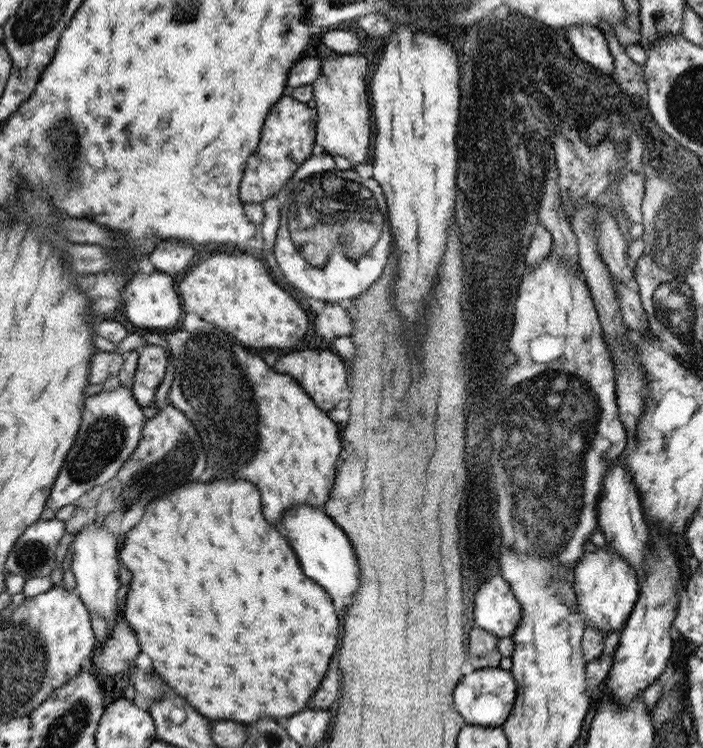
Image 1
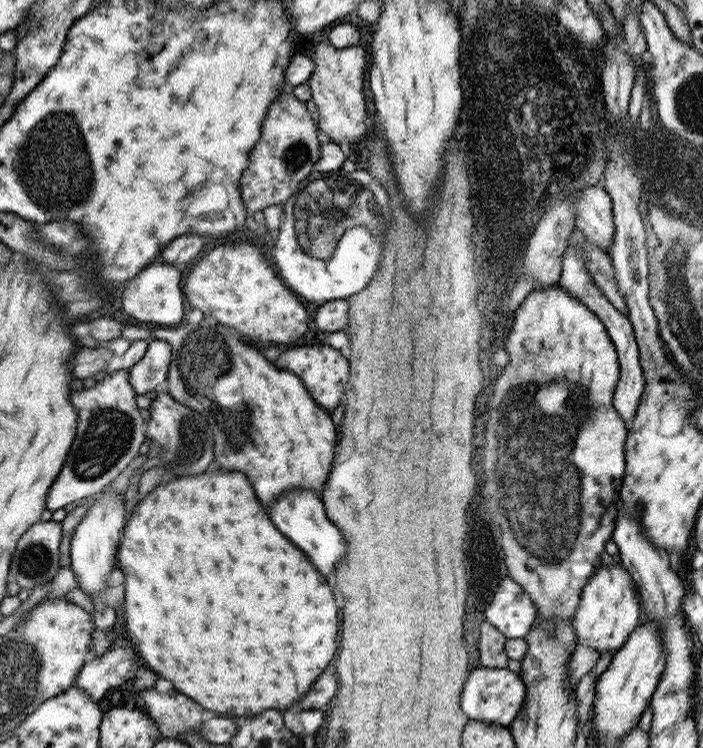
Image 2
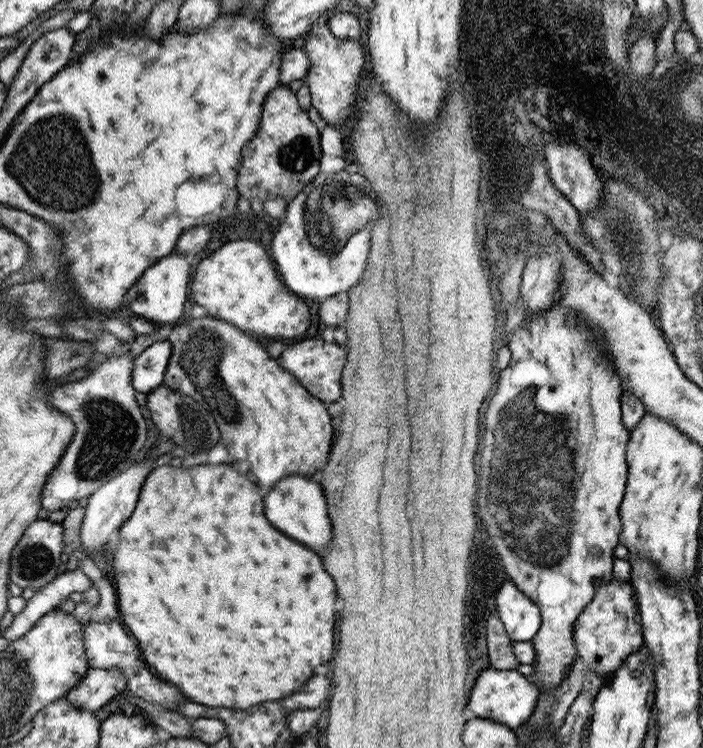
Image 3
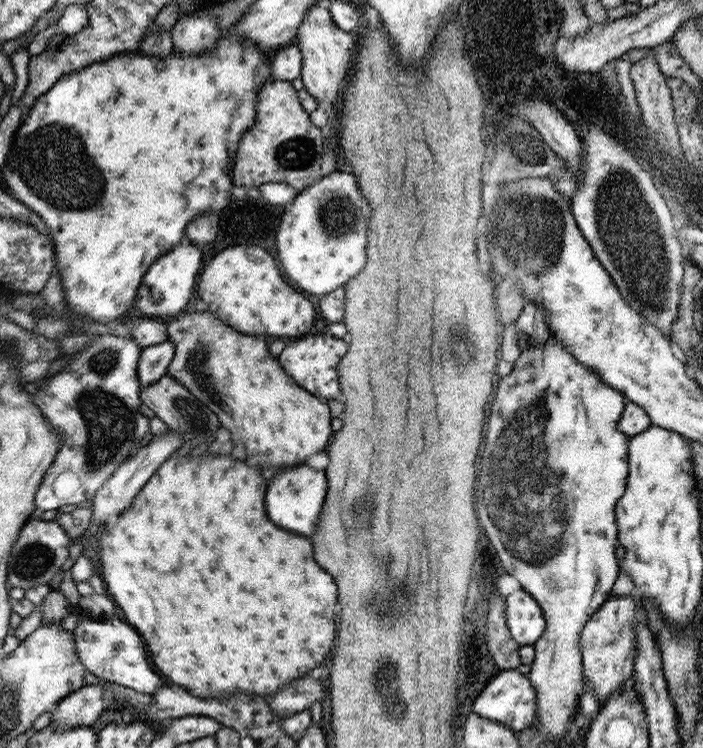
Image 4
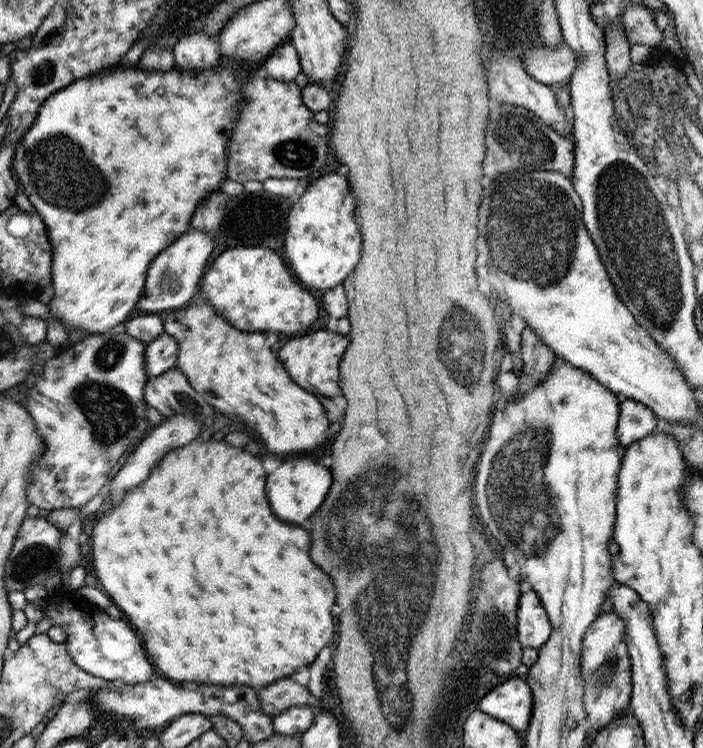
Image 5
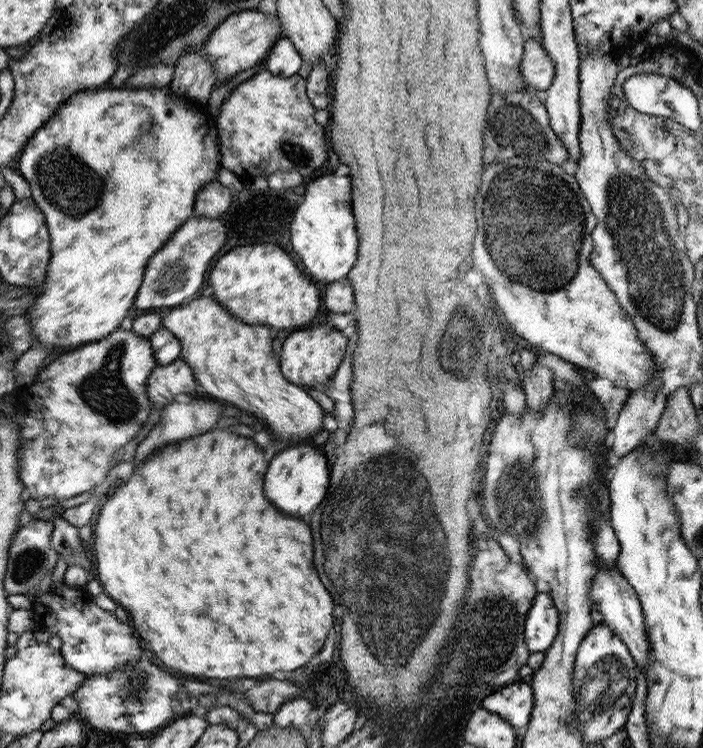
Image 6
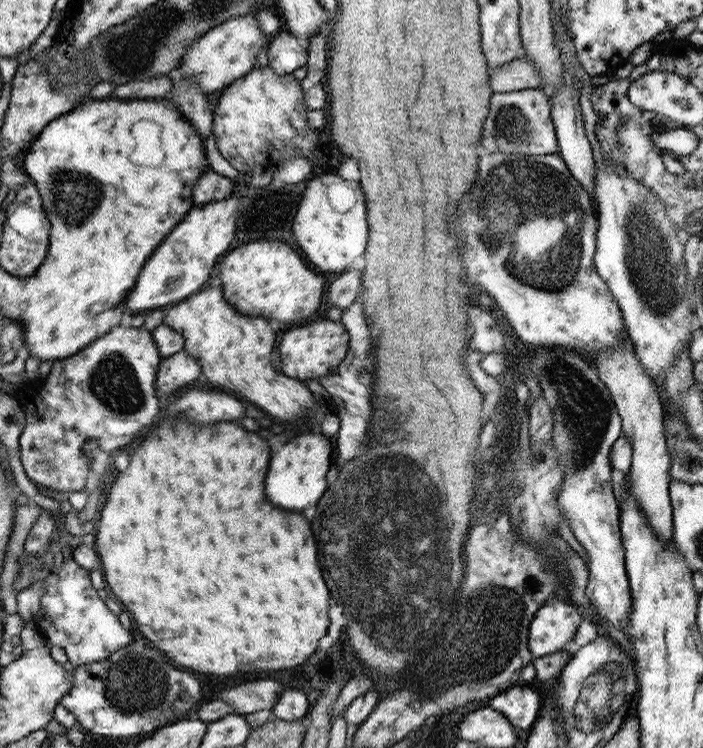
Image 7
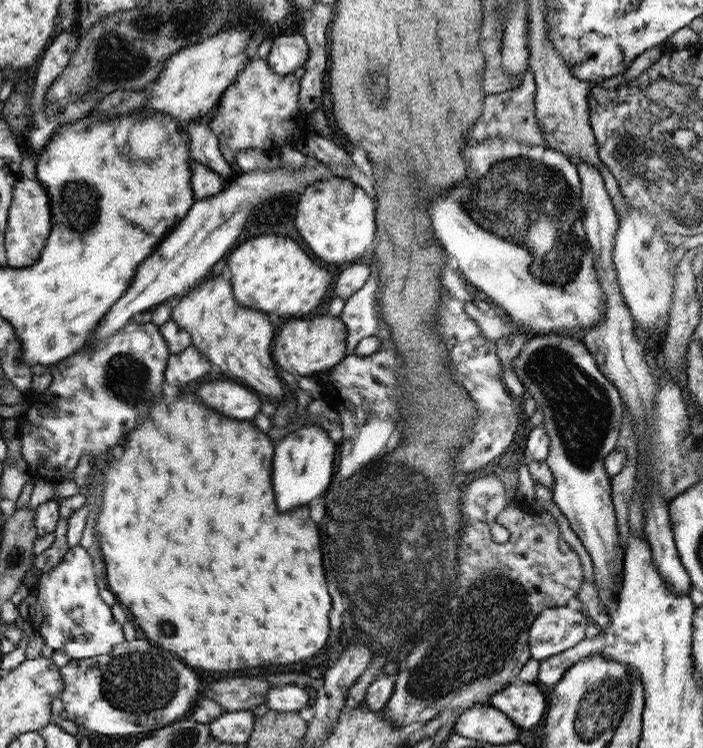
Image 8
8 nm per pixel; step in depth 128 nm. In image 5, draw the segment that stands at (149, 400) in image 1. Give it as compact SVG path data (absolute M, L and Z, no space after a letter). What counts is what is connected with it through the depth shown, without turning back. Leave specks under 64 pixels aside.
M164 332L145 348L146 370L151 378L160 376L177 364L177 340Z

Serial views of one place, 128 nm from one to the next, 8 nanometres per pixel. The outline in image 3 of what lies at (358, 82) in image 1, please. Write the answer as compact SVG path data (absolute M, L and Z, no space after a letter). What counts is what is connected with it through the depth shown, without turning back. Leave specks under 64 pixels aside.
M327 21L315 24L302 41L302 48L310 60L304 84L310 89L311 104L328 125L336 127L354 117L357 82L364 66L364 51L358 39L340 40L331 33Z

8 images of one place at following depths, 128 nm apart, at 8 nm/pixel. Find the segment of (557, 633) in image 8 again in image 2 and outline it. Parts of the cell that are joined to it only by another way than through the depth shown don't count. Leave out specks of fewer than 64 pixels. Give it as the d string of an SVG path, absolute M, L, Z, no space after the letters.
M505 577L484 610L485 622L504 634L507 639L524 639L532 630L538 612L522 587Z

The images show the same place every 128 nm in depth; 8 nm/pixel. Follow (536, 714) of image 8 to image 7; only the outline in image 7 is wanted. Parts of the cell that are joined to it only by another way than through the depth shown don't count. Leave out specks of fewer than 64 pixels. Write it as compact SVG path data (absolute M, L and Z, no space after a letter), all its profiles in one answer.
M517 683L493 697L489 707L503 714L517 730L530 730L541 709L541 696L538 690Z

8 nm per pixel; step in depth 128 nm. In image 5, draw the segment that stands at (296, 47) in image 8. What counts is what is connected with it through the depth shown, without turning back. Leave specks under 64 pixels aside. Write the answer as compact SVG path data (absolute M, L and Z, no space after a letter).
M290 42L278 47L264 64L262 73L276 80L290 82L302 72L302 65L296 50Z

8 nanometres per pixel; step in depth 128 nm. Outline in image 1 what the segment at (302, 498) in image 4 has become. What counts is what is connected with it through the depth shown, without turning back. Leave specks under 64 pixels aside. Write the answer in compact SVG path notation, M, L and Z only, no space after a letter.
M298 504L290 507L286 514L286 522L282 522L282 530L286 530L286 536L290 538L290 546L294 548L300 566L308 578L318 582L332 598L336 614L340 616L340 622L344 618L346 608L352 603L352 596L361 587L361 568L357 561L354 545L347 534L337 525L331 516L328 516L319 508L306 504Z

